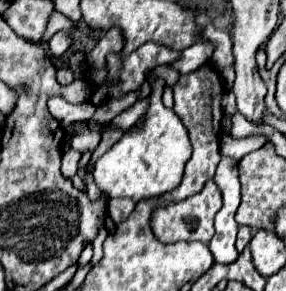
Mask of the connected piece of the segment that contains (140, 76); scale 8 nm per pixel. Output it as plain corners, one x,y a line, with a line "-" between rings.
155,42
143,44
141,48
131,52
125,60
121,60
119,54
109,54
107,56
109,80
119,82
123,92
131,92
143,84
147,72
151,72
155,66
171,64
177,58
179,58
179,52
163,48

